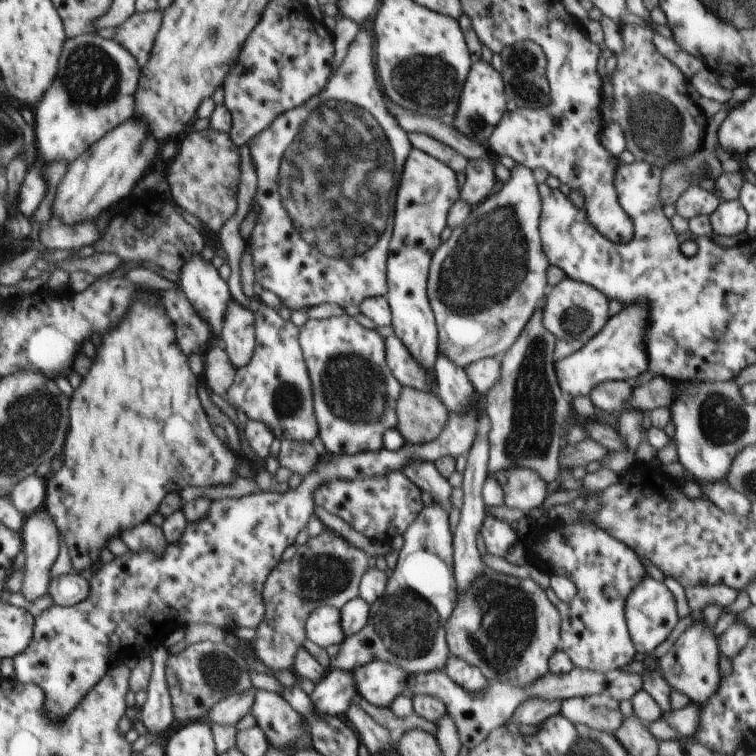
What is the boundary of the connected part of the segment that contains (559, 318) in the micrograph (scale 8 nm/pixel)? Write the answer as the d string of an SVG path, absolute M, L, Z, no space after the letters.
M566 278L547 289L542 302L544 326L557 338L574 338L587 343L596 336L611 317L608 315L609 298L589 284Z

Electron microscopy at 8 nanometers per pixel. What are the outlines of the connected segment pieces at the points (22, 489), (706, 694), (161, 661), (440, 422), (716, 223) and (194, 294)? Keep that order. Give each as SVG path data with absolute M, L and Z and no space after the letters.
M27 476L28 480L21 480L10 494L7 494L19 512L27 518L40 510L45 502L46 486L40 476Z
M702 620L684 632L670 650L656 662L654 661L652 666L654 664L655 669L656 665L656 670L659 670L672 690L683 692L692 702L702 705L718 692L723 677L718 669L720 653L714 633Z
M164 645L151 650L153 671L147 688L146 702L141 706L140 714L141 721L148 732L153 735L166 732L175 719L168 680L165 675L165 664L168 657L168 648Z
M404 387L396 405L397 430L408 443L432 442L440 436L450 412L437 393Z
M722 200L715 211L708 216L713 232L718 235L735 237L747 230L748 213L739 200Z
M200 253L183 264L179 277L181 289L197 314L209 324L215 342L220 338L227 302L232 299L228 283Z

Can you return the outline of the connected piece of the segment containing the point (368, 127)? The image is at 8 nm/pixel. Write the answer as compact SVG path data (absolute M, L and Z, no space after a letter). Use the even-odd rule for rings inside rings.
M358 31L356 38L350 43L349 53L345 57L345 61L339 69L333 70L333 74L329 82L325 85L325 88L318 95L314 95L309 101L306 101L302 106L279 114L268 128L260 131L254 138L251 138L247 142L251 156L254 158L255 171L258 177L258 188L250 210L254 202L258 202L261 212L258 223L246 241L246 246L250 245L250 248L252 248L255 280L259 282L264 289L274 292L274 294L280 298L282 304L287 306L291 311L306 311L310 307L324 303L337 304L345 309L347 306L352 306L352 304L354 306L360 306L363 300L370 297L384 297L387 293L387 256L391 239L389 228L393 224L394 197L396 196L397 185L399 184L406 157L413 146L409 141L407 132L396 122L395 116L392 116L392 113L388 110L385 100L382 100L383 92L380 92L377 71L375 66L372 65L371 42L371 37L365 31ZM311 144L314 144L314 148L310 148L305 152L305 154L310 154L309 174L308 172L302 172L302 174L298 172L298 176L296 176L296 169L293 167L293 158L299 158L296 153L302 153L303 150L305 150L302 146L308 148ZM320 144L336 144L336 147L332 148L332 146L327 146L327 157L324 149L316 149L320 148Z

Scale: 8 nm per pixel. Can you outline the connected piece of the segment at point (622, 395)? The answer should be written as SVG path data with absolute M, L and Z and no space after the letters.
M604 381L590 391L589 397L594 406L606 412L622 412L629 408L632 389L628 381Z

